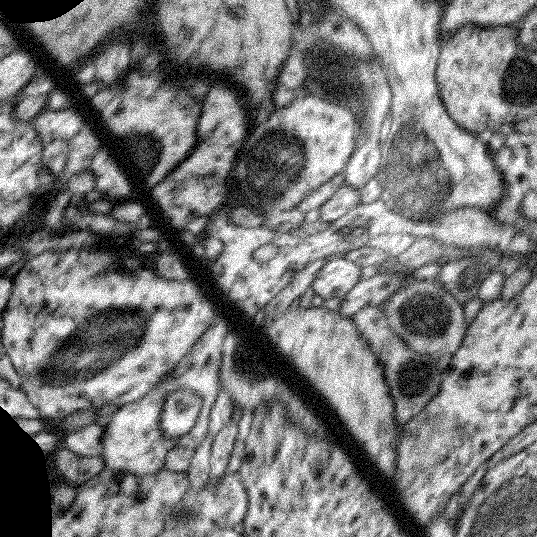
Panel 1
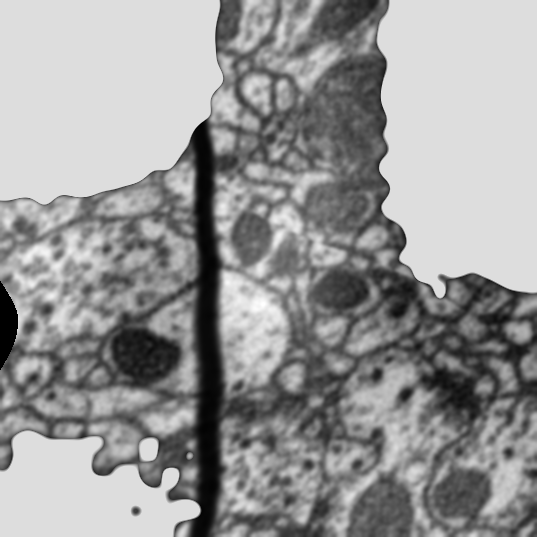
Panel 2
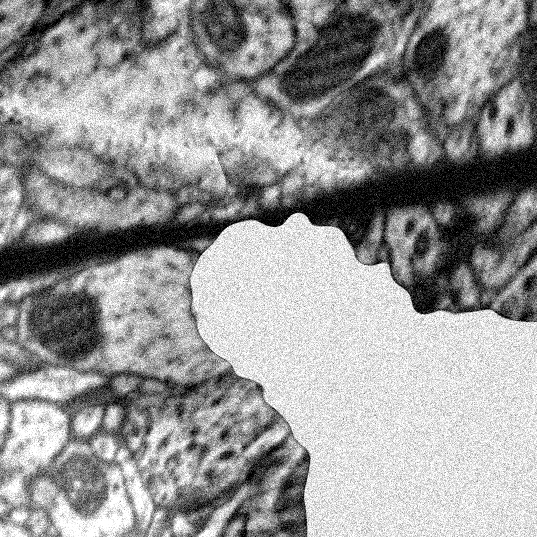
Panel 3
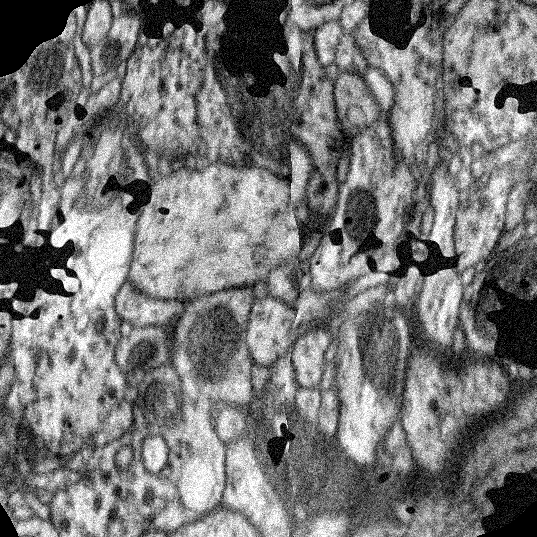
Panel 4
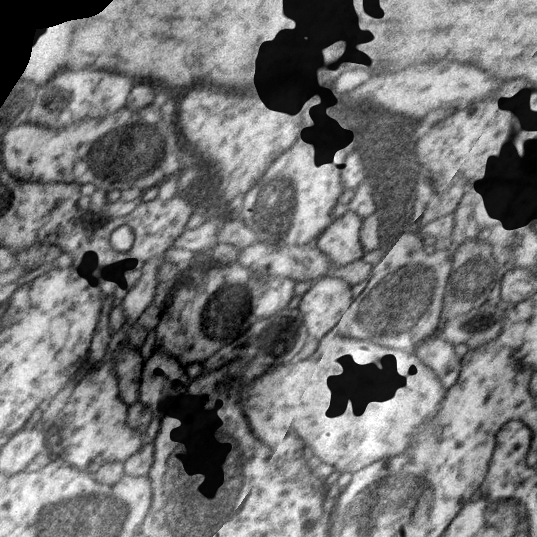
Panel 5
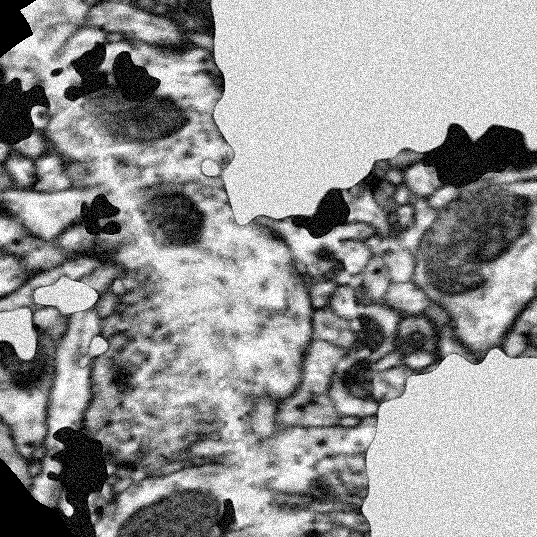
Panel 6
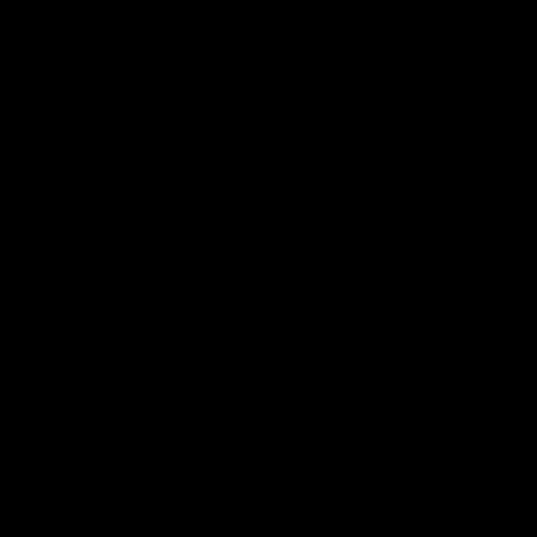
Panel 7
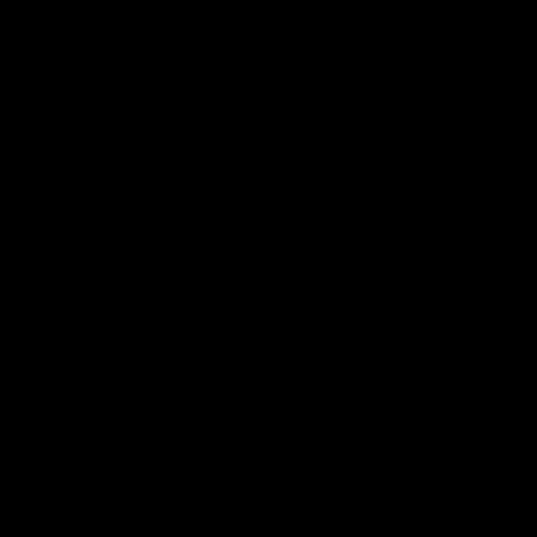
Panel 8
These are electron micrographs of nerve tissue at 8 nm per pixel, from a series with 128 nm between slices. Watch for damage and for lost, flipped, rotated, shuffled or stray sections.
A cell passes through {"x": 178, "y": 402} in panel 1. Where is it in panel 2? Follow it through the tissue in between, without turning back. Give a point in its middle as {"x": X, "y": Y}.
{"x": 80, "y": 282}

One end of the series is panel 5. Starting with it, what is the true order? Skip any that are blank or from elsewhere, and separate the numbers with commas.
5, 4, 1, 6, 3, 2

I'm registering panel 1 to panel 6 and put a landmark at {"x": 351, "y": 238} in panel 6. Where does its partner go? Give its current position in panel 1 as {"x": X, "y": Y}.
{"x": 328, "y": 264}

